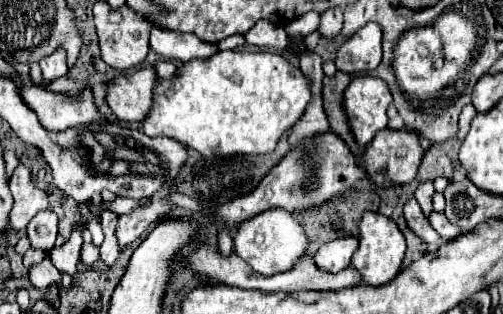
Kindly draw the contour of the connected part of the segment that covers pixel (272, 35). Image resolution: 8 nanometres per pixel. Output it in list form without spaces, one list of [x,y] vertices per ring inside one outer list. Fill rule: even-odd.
[[[261,20],[249,30],[249,34],[245,34],[245,40],[247,44],[282,50],[287,47],[289,36],[283,26]]]

